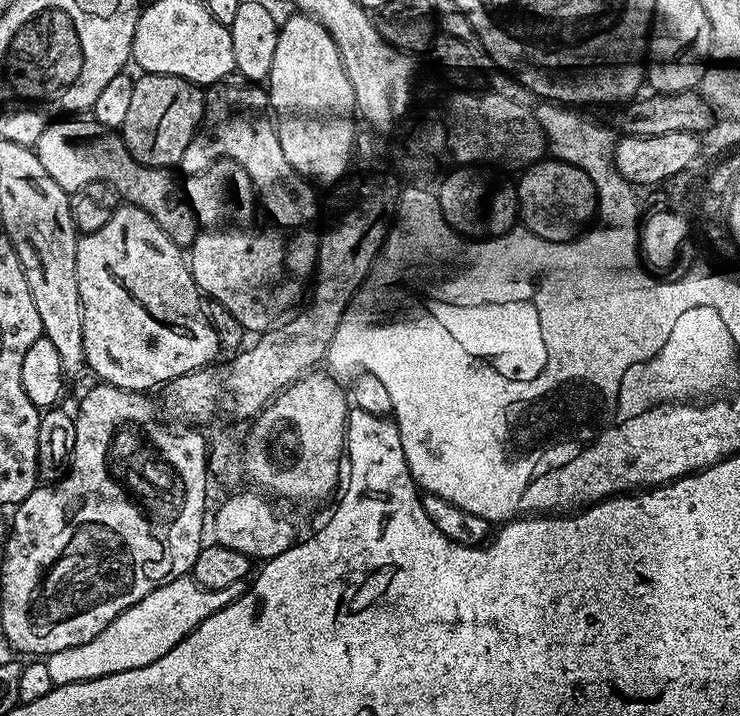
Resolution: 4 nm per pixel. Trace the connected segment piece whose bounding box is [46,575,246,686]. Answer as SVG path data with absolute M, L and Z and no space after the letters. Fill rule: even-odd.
M191 575L179 576L177 580L158 586L146 594L146 598L118 614L118 618L114 618L102 634L90 638L90 642L70 646L70 650L58 650L46 657L52 683L56 686L77 684L150 666L150 662L158 662L162 654L174 650L174 646L178 646L178 642L182 642L182 638L186 638L206 618L243 596L245 591L245 582L234 582L234 586L226 586L223 590L206 590Z

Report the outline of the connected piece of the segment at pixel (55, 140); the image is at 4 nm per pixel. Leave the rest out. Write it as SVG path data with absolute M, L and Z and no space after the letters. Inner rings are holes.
M57 118L36 137L34 151L38 162L46 166L46 174L50 174L50 178L54 178L54 182L58 182L58 186L62 186L62 190L69 194L86 186L86 182L91 180L107 180L131 207L146 210L146 214L153 216L177 244L191 245L198 236L196 224L172 209L172 196L168 193L172 188L168 181L169 173L162 168L139 164L115 131L103 128L91 118L80 119L84 118Z

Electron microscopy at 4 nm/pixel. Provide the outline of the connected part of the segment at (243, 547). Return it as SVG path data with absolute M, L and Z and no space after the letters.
M256 490L252 491L254 492L234 494L221 504L214 518L213 539L215 543L238 550L239 553L246 554L249 558L265 560L277 557L290 546L299 543L305 535L306 518L296 506L291 507L294 509L291 510L290 518L288 518L282 507L274 508L266 500L268 498L265 495Z

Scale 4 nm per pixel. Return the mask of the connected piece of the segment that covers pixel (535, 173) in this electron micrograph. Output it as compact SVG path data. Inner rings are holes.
M548 158L533 163L525 172L528 173L518 183L518 212L523 227L533 236L563 242L573 239L591 216L593 219L598 201L592 179L583 170L558 159Z

